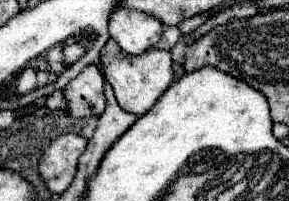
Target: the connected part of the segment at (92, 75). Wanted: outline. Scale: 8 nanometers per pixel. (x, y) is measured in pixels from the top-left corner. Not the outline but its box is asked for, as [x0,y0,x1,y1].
[64,64,106,116]

